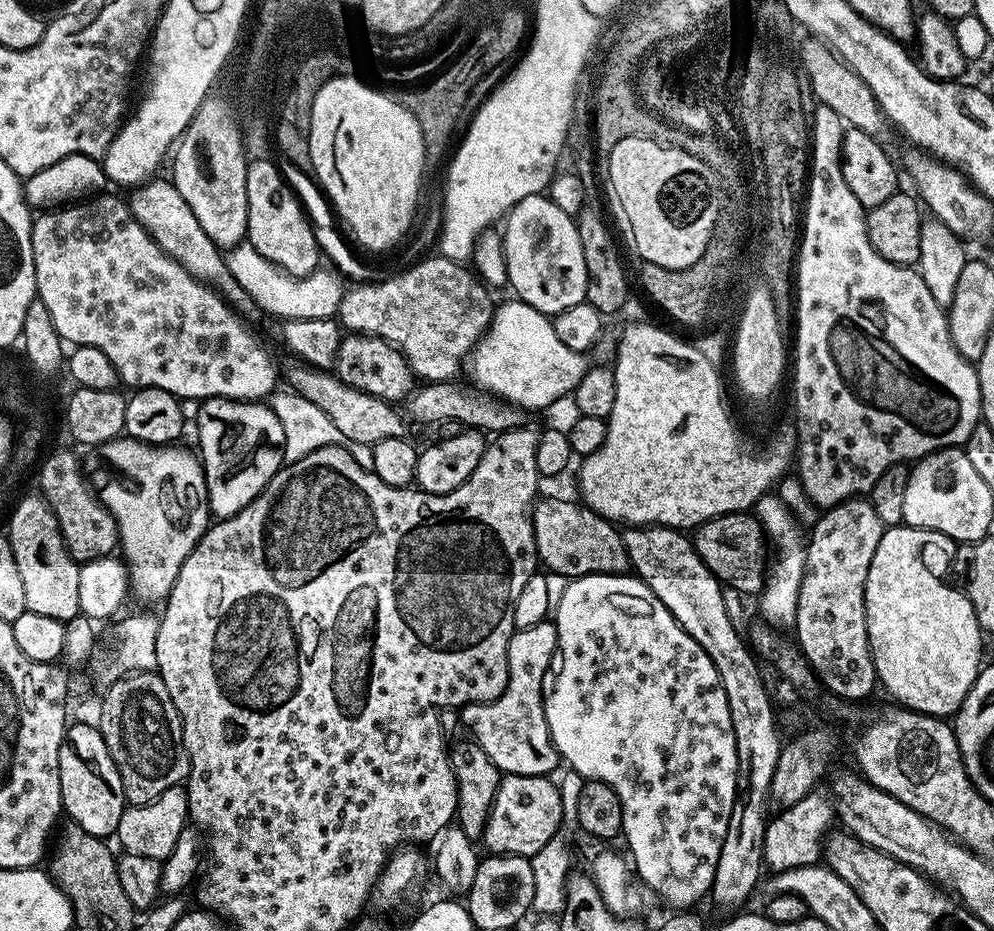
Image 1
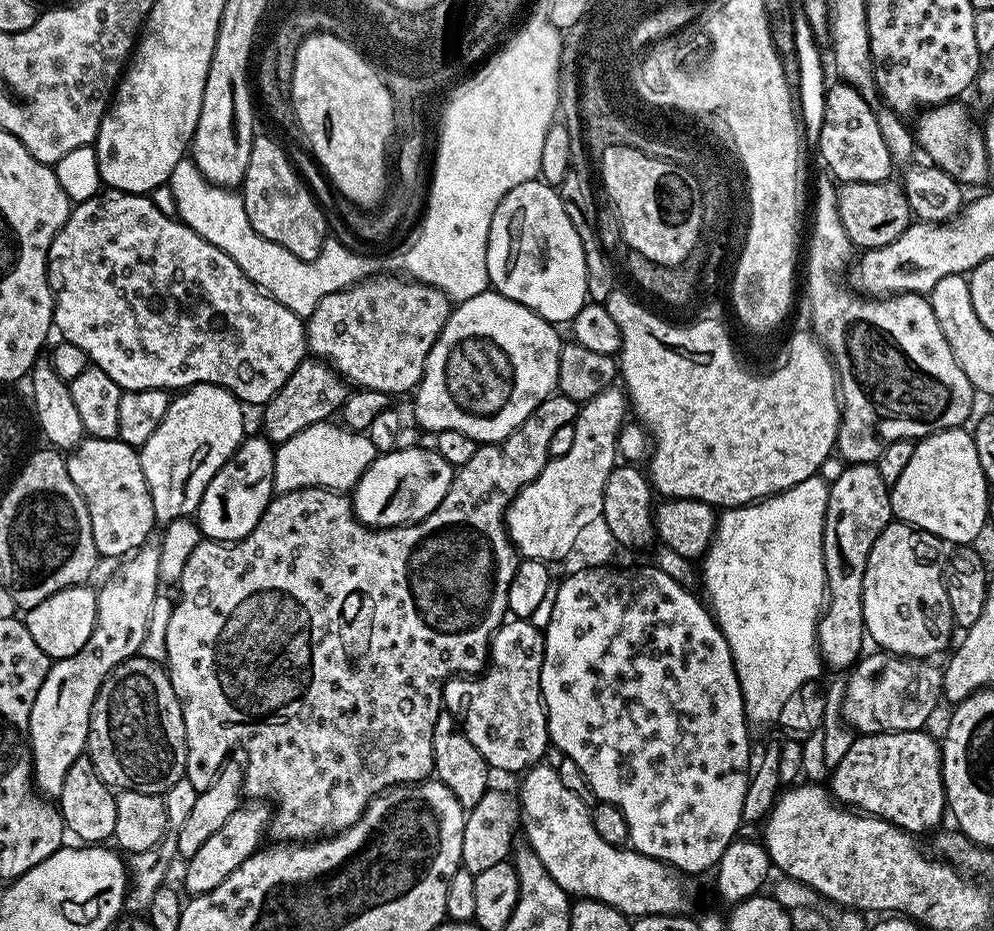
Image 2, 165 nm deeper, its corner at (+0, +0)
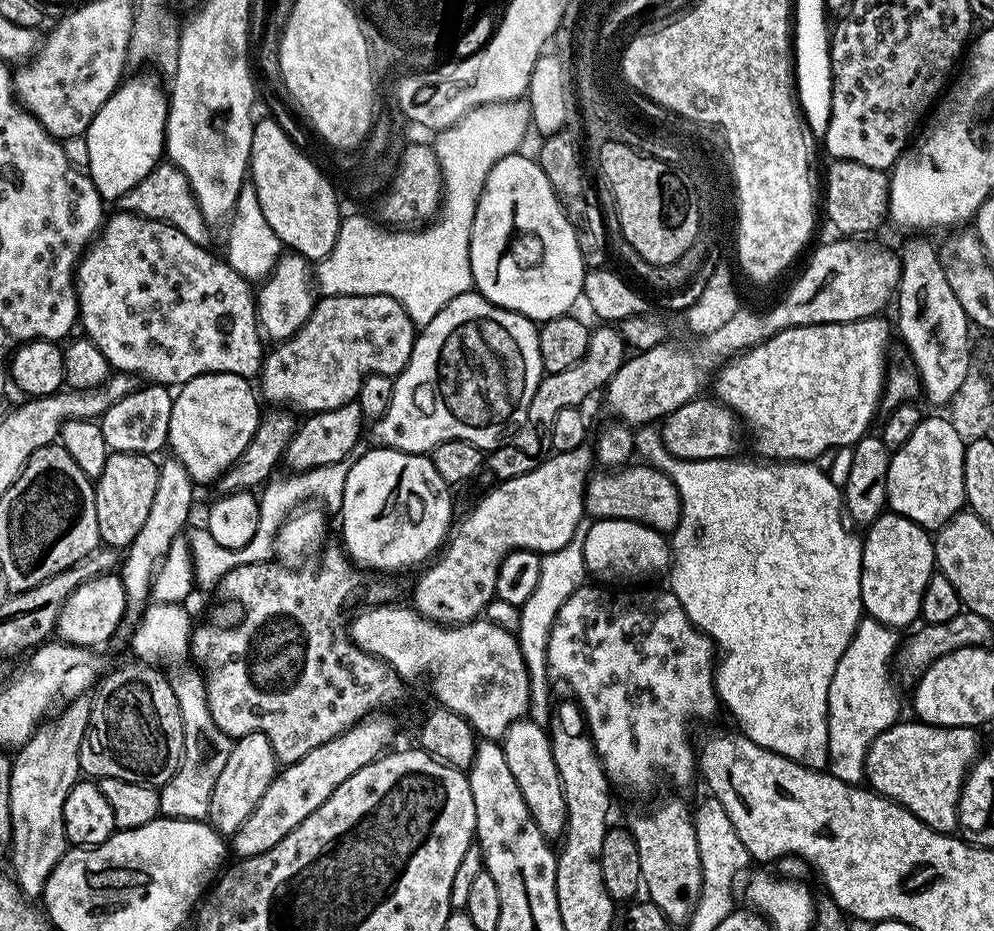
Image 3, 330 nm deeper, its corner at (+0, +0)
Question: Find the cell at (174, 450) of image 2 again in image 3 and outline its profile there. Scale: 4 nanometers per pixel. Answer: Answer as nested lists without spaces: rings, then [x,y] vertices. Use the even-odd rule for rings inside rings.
[[[229,372],[199,375],[181,385],[170,412],[168,448],[187,468],[193,483],[215,483],[250,444],[262,415],[259,397],[245,377]]]

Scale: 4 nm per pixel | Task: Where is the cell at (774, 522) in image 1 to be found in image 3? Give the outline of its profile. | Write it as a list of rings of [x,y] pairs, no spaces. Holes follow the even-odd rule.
[[[655,423],[641,424],[635,429],[636,438],[636,456],[645,464],[650,464],[652,467],[665,472],[667,476],[671,476],[672,481],[676,483],[676,489],[680,495],[682,502],[682,514],[678,526],[670,534],[670,571],[667,573],[670,583],[670,590],[678,598],[678,602],[682,604],[682,610],[688,615],[689,622],[695,628],[705,632],[711,638],[713,645],[718,649],[718,667],[715,669],[716,674],[716,694],[720,698],[721,705],[737,720],[739,731],[746,738],[750,738],[750,742],[758,742],[758,746],[762,746],[766,750],[770,750],[774,754],[782,754],[786,758],[790,758],[794,762],[798,762],[807,768],[815,768],[824,770],[828,767],[828,695],[830,694],[830,678],[834,678],[834,670],[838,670],[838,658],[842,658],[842,654],[846,654],[846,646],[850,646],[850,642],[856,633],[856,627],[860,625],[862,613],[864,612],[864,603],[860,597],[860,579],[862,578],[862,554],[864,553],[864,545],[859,535],[855,536],[851,532],[853,529],[846,523],[846,513],[844,511],[844,497],[842,488],[835,485],[831,481],[829,473],[819,463],[816,462],[761,462],[759,459],[751,458],[752,460],[736,460],[737,458],[725,458],[723,460],[679,460],[674,458],[666,450],[666,446],[660,437],[659,427]]]

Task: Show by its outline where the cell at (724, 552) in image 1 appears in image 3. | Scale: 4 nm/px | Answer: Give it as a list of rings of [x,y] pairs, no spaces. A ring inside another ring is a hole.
[[[632,462],[623,468],[589,475],[584,486],[584,511],[596,520],[633,520],[655,530],[671,534],[678,526],[682,502],[671,476],[650,464]]]

